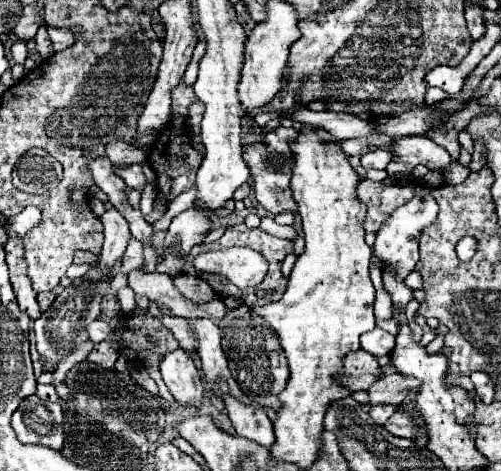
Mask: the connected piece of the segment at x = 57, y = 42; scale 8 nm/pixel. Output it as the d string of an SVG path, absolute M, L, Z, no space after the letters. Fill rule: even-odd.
M48 27L48 35L50 35L50 43L52 43L52 53L62 51L74 43L74 35L68 29Z

